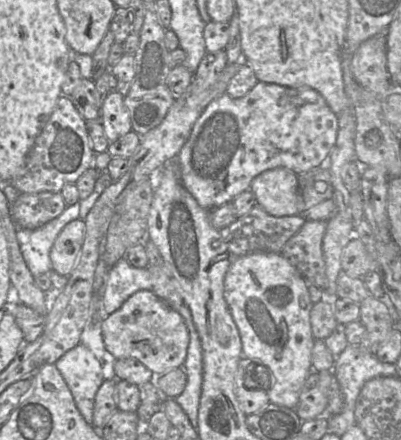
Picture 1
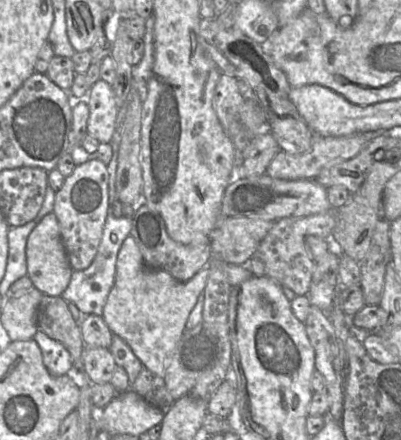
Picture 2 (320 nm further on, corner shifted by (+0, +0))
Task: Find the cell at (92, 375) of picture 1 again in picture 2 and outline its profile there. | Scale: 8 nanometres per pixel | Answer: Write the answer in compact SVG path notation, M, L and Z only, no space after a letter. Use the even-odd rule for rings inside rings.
M38 331L33 340L39 345L43 363L53 376L73 374L73 361L69 351L59 342Z

